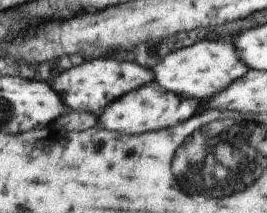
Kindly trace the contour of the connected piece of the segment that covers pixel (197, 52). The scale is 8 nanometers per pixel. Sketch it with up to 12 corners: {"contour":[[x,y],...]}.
{"contour":[[230,40],[195,42],[154,66],[162,89],[210,100],[251,68]]}

